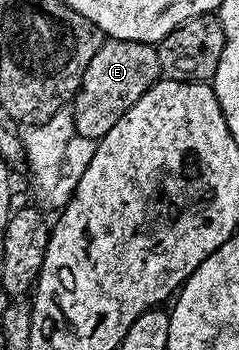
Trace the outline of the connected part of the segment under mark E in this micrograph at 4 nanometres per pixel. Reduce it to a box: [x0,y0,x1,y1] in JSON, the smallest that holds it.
[70,37,161,139]

